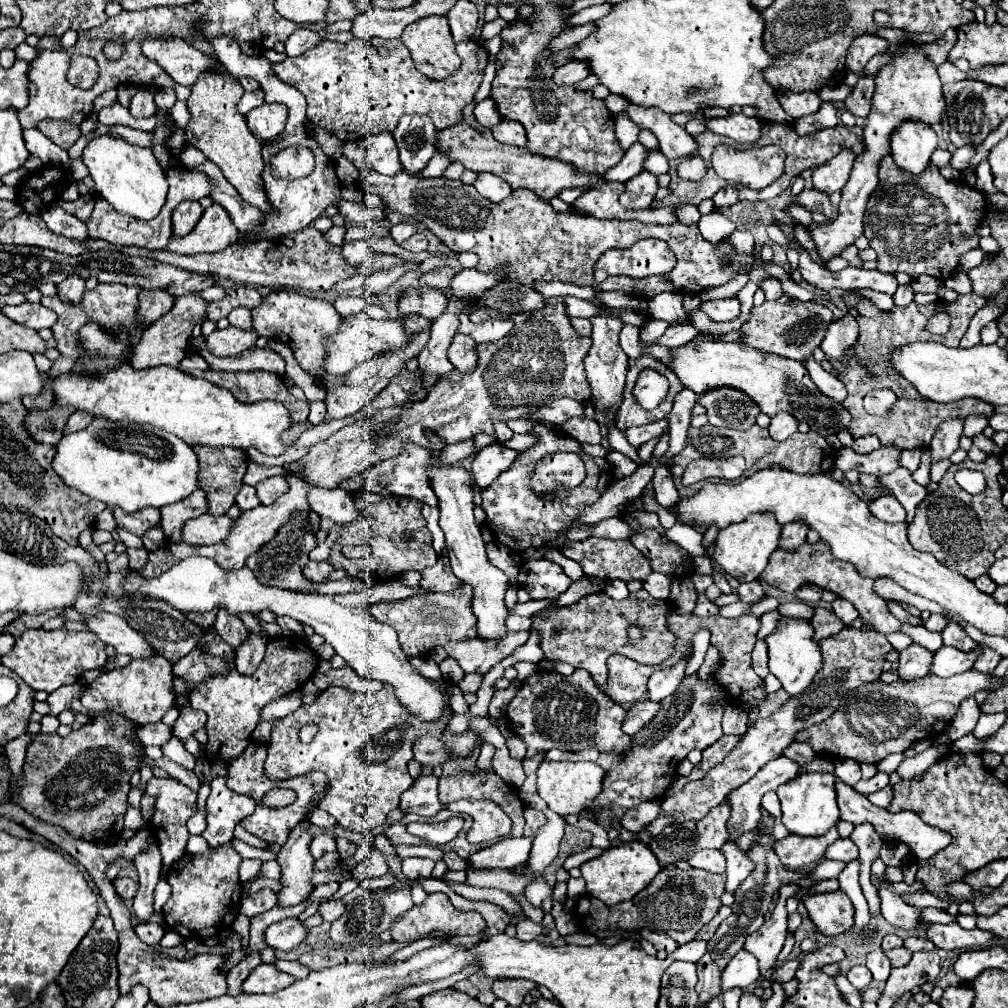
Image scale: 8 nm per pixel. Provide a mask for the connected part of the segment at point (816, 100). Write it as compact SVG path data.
M784 91L784 93L780 93L778 99L780 99L780 105L784 107L784 111L794 119L816 113L820 109L820 103L822 103L822 99L818 97L816 91L808 91L808 93Z

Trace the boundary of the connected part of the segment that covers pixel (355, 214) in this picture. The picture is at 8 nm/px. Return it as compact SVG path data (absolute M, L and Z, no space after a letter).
M340 199L336 203L338 211L348 219L348 221L356 221L356 223L368 223L368 221L378 221L378 219L384 219L386 217L386 211L382 209L372 209L368 207L364 201L362 203L356 203L356 201L344 201Z

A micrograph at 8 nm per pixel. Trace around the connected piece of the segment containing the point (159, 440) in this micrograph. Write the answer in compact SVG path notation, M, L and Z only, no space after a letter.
M94 419L88 429L64 435L56 445L56 457L52 461L54 471L64 479L64 483L90 499L102 501L108 507L120 507L126 513L136 513L144 507L164 507L184 497L192 495L200 483L198 471L198 457L190 445L186 445L176 435L154 429L150 425L138 423L124 423L124 421L108 421L108 419Z

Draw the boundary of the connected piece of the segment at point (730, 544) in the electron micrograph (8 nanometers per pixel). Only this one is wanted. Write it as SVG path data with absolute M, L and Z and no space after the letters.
M754 513L746 521L736 523L736 525L728 525L728 529L722 529L718 533L712 559L720 565L722 573L736 579L738 583L754 581L760 577L764 567L768 565L770 555L776 551L780 531L782 531L782 527L778 525L778 521L772 513Z

